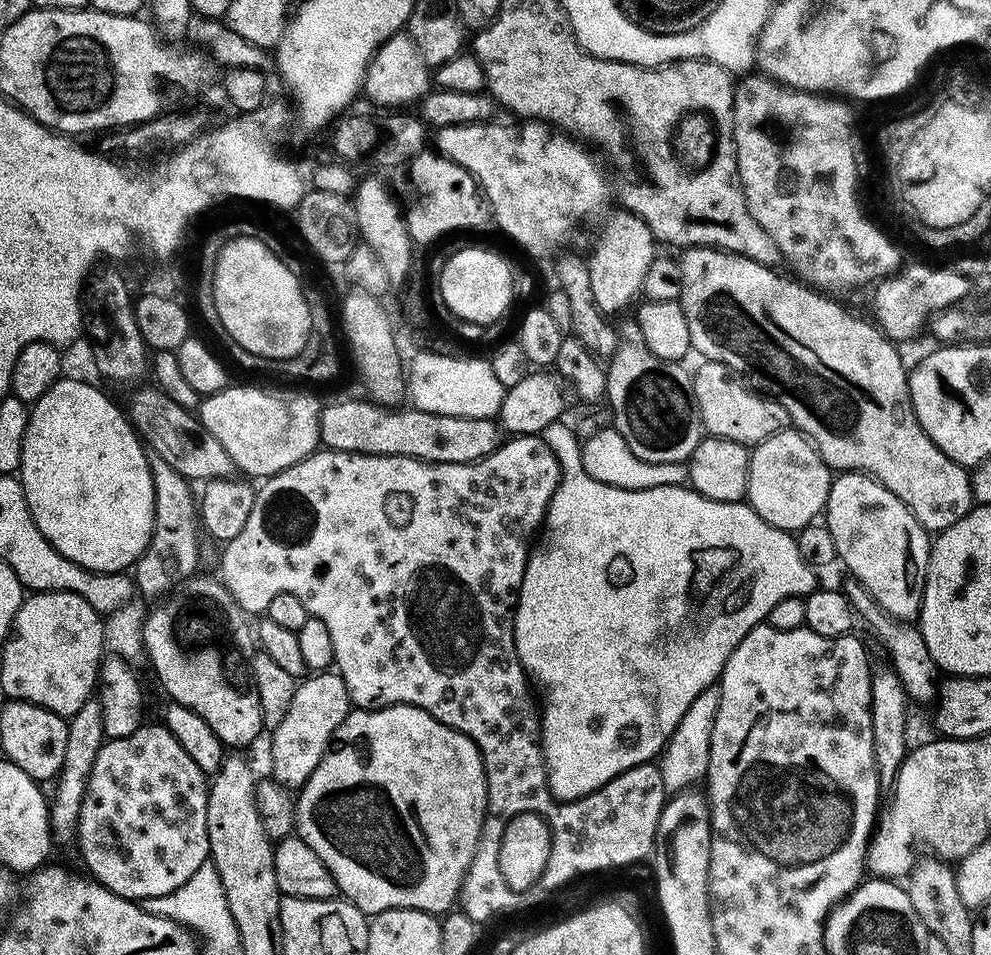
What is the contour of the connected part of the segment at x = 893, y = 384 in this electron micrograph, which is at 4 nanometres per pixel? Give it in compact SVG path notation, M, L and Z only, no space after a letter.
M685 248L679 253L678 259L682 266L682 294L679 301L682 306L682 314L686 314L686 326L690 326L690 342L693 349L697 353L700 351L704 360L722 362L727 368L743 377L755 391L779 400L780 405L786 410L789 421L812 441L816 453L828 463L829 468L840 472L862 472L866 476L873 476L879 484L886 486L886 490L890 490L908 507L910 514L914 514L914 518L918 518L924 531L929 534L945 532L973 508L972 479L969 469L962 464L954 463L949 456L942 454L942 450L938 450L938 446L934 446L934 442L922 430L912 409L912 399L908 393L909 369L904 368L904 360L900 357L899 350L896 349L899 347L889 340L871 319L863 320L862 317L847 312L836 301L839 299L833 298L799 279L787 280L786 277L779 276L775 267L759 264L733 252L722 252L719 248Z

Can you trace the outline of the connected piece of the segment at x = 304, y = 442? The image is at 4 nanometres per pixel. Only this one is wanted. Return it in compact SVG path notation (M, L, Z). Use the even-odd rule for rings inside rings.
M229 386L201 399L198 419L205 430L226 446L226 454L230 454L245 477L267 478L317 451L321 411L321 401L316 401L308 392L271 392L268 388Z

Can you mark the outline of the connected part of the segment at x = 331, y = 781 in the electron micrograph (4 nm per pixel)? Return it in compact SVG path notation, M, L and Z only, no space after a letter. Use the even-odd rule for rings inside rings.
M392 704L388 708L349 711L348 717L340 726L338 740L348 745L345 748L333 747L325 752L322 762L318 762L314 774L310 774L310 778L295 797L295 835L299 836L302 842L306 842L306 846L310 846L310 850L314 850L318 858L322 858L326 870L330 870L334 878L339 895L358 906L358 910L362 910L369 917L395 908L413 908L433 914L447 913L457 903L464 875L476 853L488 811L490 793L488 780L484 776L480 748L466 734L438 722L426 710L415 708L412 704Z

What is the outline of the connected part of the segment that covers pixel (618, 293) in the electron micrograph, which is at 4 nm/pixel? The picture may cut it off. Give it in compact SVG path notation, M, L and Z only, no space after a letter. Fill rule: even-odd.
M632 210L618 212L604 225L588 260L594 302L604 314L622 311L635 296L641 295L646 270L650 270L650 262L658 255L657 241L644 219Z

